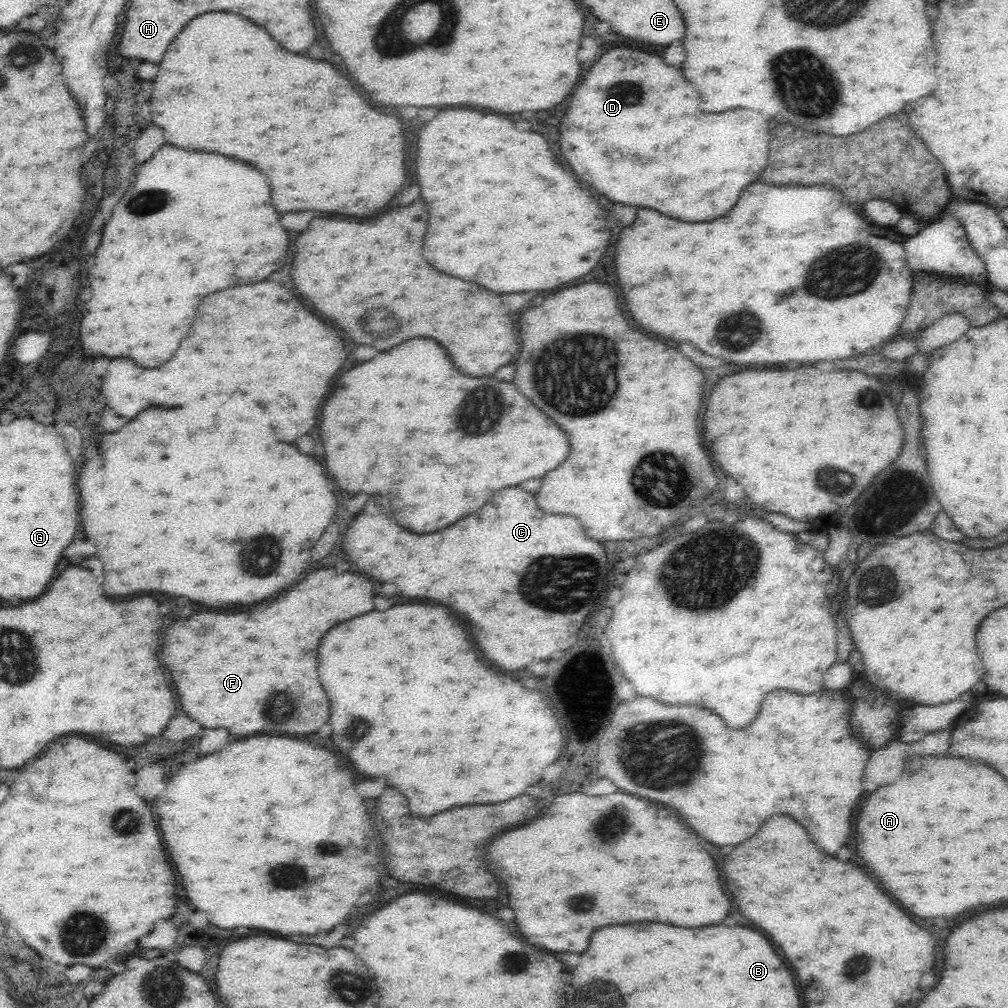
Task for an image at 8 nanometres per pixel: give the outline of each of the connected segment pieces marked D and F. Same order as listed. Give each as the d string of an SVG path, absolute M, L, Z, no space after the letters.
M612 48L592 64L576 86L576 92L572 92L568 112L560 122L560 152L584 182L612 202L654 208L684 222L708 222L720 218L736 204L738 194L766 168L770 128L756 110L738 108L708 114L698 112L696 106L700 102L700 92L682 76L678 66L668 66L660 56L650 56L646 52Z
M320 568L310 572L302 582L280 592L268 608L260 612L200 612L192 618L176 620L164 632L160 658L170 670L184 712L204 728L226 728L232 736L260 732L308 734L328 722L328 698L316 674L316 650L320 638L334 624L370 610L374 610L374 586L370 580L350 572L338 574L334 568Z

